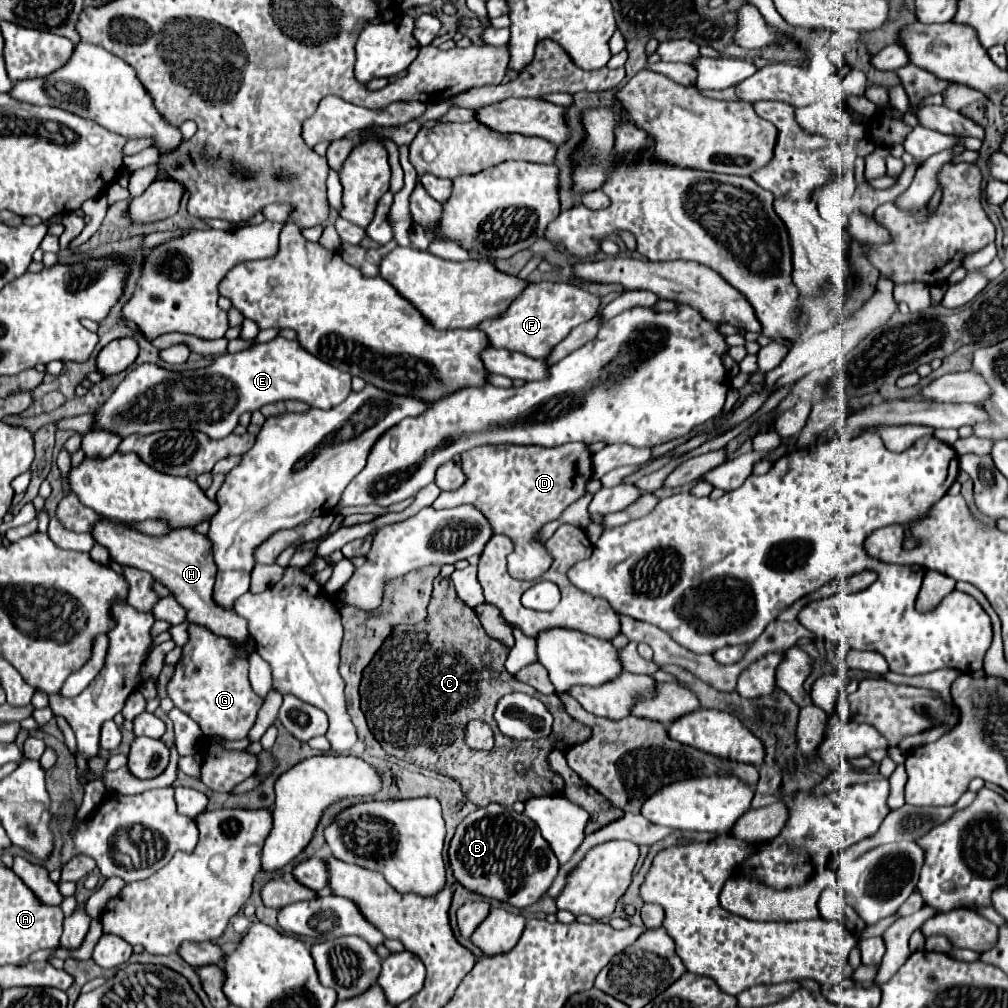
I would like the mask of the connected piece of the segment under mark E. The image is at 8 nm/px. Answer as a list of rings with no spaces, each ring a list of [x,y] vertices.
[[[274,338],[238,354],[218,356],[212,366],[184,374],[142,364],[128,372],[110,400],[98,410],[94,428],[108,428],[122,438],[134,432],[152,434],[172,428],[190,428],[210,438],[224,438],[238,426],[240,414],[254,412],[270,402],[302,400],[308,406],[330,410],[350,394],[350,378],[348,372],[332,368],[300,348],[296,340]]]

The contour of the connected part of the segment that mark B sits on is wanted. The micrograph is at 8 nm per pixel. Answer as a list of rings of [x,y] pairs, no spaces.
[[[500,804],[478,808],[458,824],[456,834],[450,840],[448,860],[456,882],[468,892],[506,902],[514,908],[526,908],[540,900],[560,866],[554,852],[548,848],[548,842],[542,838],[540,828],[536,828],[528,816]]]

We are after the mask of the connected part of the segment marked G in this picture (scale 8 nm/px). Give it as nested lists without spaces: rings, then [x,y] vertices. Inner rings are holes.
[[[190,624],[190,640],[182,648],[182,660],[168,684],[168,696],[176,708],[186,712],[206,736],[218,734],[228,740],[242,740],[256,722],[262,706],[248,682],[248,660],[240,658],[240,650],[226,638],[210,634],[204,626]]]

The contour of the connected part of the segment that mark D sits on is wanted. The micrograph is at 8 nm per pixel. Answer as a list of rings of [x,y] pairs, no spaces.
[[[576,442],[556,446],[556,448],[512,446],[512,444],[478,446],[468,452],[462,452],[462,472],[466,474],[464,486],[455,491],[442,491],[432,506],[436,510],[454,508],[462,504],[472,504],[474,508],[478,508],[486,516],[486,520],[492,528],[492,534],[504,534],[504,536],[512,538],[512,542],[514,542],[514,554],[508,556],[510,576],[518,578],[518,580],[536,580],[550,568],[552,558],[548,556],[548,552],[544,552],[544,546],[540,546],[534,540],[534,534],[546,522],[560,518],[560,514],[586,492],[586,482],[590,480],[592,470],[590,468],[580,470],[578,460],[592,460],[592,456],[588,454],[584,444],[576,444]]]

